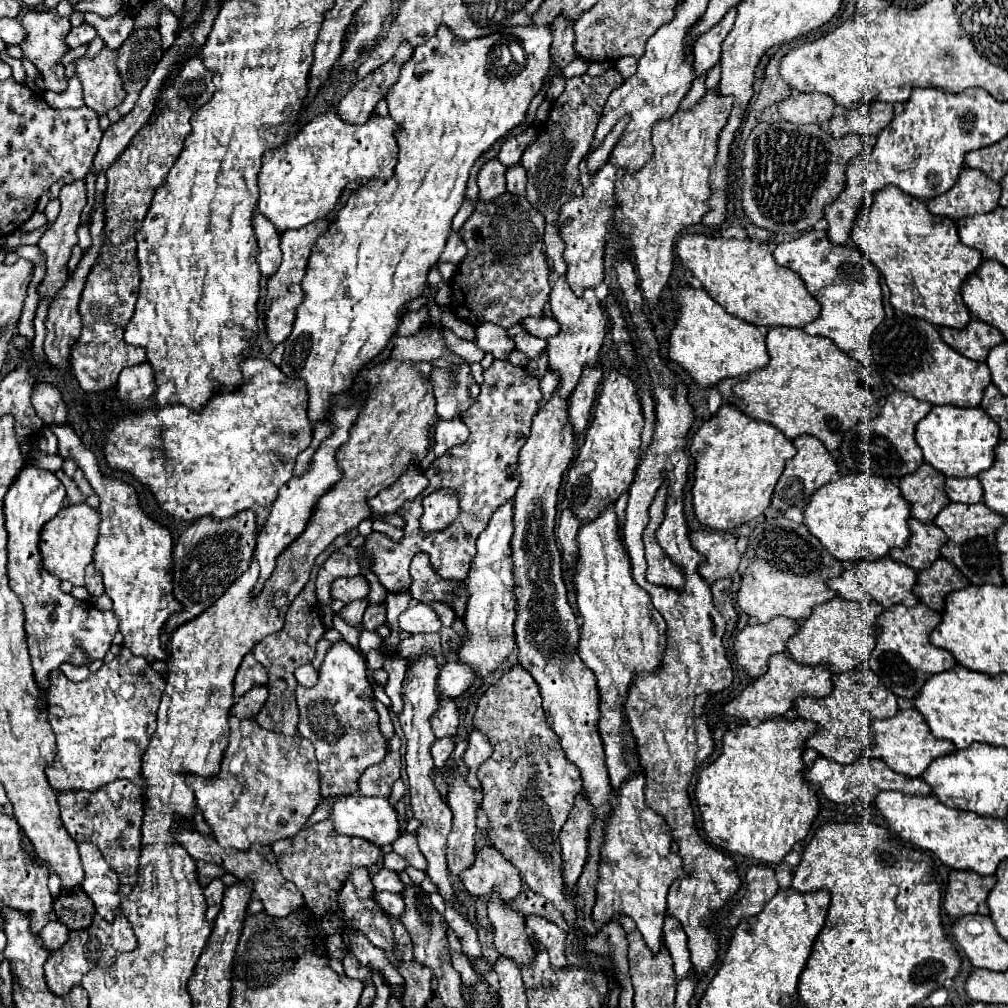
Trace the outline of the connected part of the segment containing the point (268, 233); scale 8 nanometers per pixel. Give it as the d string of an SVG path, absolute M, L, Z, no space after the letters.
M261 212L253 214L253 230L257 236L257 244L259 244L257 262L259 262L261 274L271 276L281 264L279 232L275 232L275 226Z

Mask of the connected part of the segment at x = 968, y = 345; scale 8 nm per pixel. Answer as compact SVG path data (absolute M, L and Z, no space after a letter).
M971 320L965 328L957 330L957 328L939 328L939 334L943 338L945 344L949 344L955 352L977 360L977 362L985 362L989 348L993 348L995 344L1001 344L1005 338L1001 336L999 330L995 330L993 326L981 322L981 320Z

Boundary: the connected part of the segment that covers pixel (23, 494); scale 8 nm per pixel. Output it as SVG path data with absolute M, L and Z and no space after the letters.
M25 464L15 480L11 482L7 494L5 494L5 530L9 534L9 542L7 542L7 576L9 576L9 584L11 590L19 596L23 610L25 610L25 632L27 632L27 642L29 642L29 656L31 656L31 664L33 664L33 674L35 680L39 682L41 690L47 688L47 674L57 670L61 664L69 662L69 664L83 664L85 656L89 662L103 658L105 652L111 646L113 636L119 630L119 620L115 616L115 612L103 612L99 608L95 608L95 604L89 602L81 602L77 598L73 598L71 594L61 592L59 588L59 580L55 576L51 576L49 572L43 570L41 564L41 556L39 556L39 532L43 528L43 524L47 520L51 520L51 516L55 516L61 508L65 506L65 486L61 484L61 480L55 476L55 472L51 470L41 470L33 464Z

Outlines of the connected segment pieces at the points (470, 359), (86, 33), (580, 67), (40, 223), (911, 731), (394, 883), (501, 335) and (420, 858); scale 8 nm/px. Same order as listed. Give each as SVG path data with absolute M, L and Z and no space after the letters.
M443 328L443 338L447 340L447 348L451 348L457 356L461 356L467 364L473 364L473 362L481 362L483 358L483 352L469 340L461 340L457 338L449 328Z
M81 24L77 28L71 28L71 32L67 34L67 44L69 48L77 48L81 44L91 42L97 36L97 30L91 24Z
M575 58L571 64L567 64L567 66L563 68L563 78L569 80L569 78L573 78L573 76L583 76L585 70L587 70L587 66L589 66L589 64L587 64L585 60Z
M35 212L23 226L19 226L19 230L21 230L21 232L33 232L33 230L39 230L39 228L43 228L43 226L47 226L45 214L43 214L43 212Z
M915 708L899 710L893 718L875 720L871 722L871 728L873 728L873 744L871 744L873 756L881 758L883 762L889 764L891 770L905 776L913 776L913 778L921 776L925 768L931 764L931 760L955 750L955 746L949 740L939 740L931 736L923 716Z
M381 868L381 870L371 878L371 882L373 882L375 890L389 890L389 892L397 892L397 894L401 894L401 890L403 890L403 884L401 884L401 880L397 878L397 874L391 872L391 870L385 870L385 868Z
M483 322L475 328L475 344L483 352L489 352L493 354L493 358L499 358L499 360L505 360L509 352L515 348L513 340L507 336L507 330L491 322Z
M403 834L403 836L399 836L399 840L395 840L391 846L393 846L393 852L401 854L411 866L415 866L419 870L425 870L427 862L425 862L425 856L419 852L415 834Z

